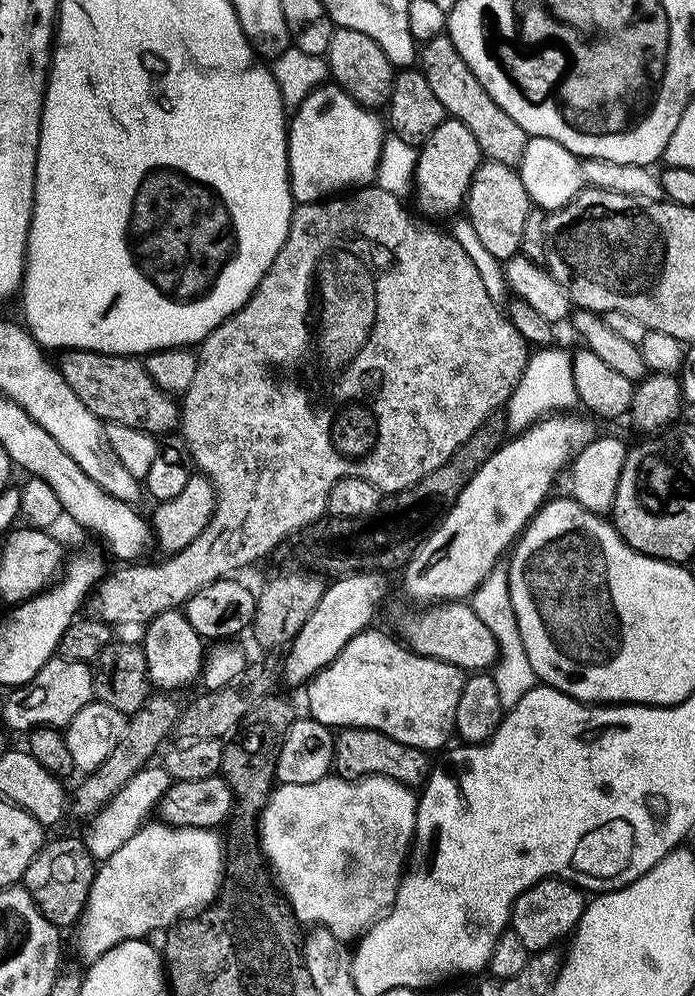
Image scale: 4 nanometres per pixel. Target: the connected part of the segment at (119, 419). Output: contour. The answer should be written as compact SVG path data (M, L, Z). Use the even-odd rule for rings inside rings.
M69 348L59 353L58 367L66 386L78 394L78 402L102 422L121 424L153 434L168 434L179 425L177 401L160 389L146 374L143 359L115 356L109 352L91 352L85 348Z

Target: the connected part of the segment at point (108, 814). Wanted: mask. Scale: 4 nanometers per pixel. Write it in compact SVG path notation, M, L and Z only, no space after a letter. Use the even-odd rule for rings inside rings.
M156 764L145 765L145 768L134 774L126 786L122 788L103 807L93 815L85 824L84 832L81 831L80 837L83 844L90 854L99 863L104 863L110 858L111 854L128 842L133 834L149 819L148 814L162 802L160 801L166 792L174 786L174 779L171 774L163 767L163 765Z

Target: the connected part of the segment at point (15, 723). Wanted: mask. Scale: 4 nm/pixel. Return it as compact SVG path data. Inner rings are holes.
M53 658L34 678L20 687L13 687L4 700L4 720L16 732L27 734L34 728L51 726L63 729L87 704L94 700L94 672L88 664Z

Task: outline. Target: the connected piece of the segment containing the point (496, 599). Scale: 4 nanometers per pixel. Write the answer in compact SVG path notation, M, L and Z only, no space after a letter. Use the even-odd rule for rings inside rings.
M504 566L493 568L490 575L476 587L470 597L472 608L486 622L486 630L494 634L498 655L494 665L494 675L498 686L498 698L505 710L513 708L531 688L537 687L534 666L530 666L530 658L526 658L526 646L522 646L522 634L518 634L518 622L514 618L514 610L508 593L508 569Z

